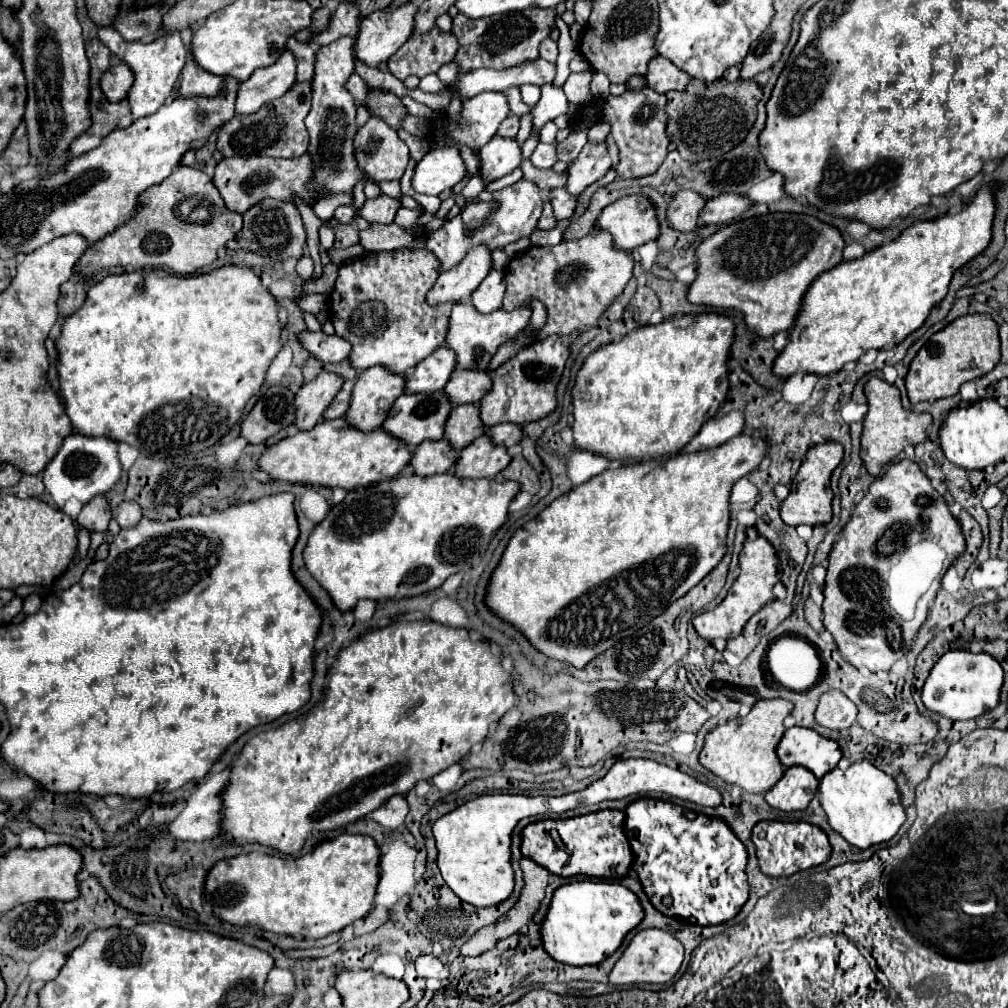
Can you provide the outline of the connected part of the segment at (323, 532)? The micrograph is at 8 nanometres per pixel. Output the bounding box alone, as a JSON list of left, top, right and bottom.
[303,472,521,610]

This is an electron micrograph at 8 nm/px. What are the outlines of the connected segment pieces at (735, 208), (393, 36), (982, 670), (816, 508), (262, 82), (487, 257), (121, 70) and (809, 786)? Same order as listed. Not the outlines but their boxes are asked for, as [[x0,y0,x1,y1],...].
[[701,194,753,224],[355,2,417,66],[921,650,1005,720],[781,442,843,526],[237,50,297,114],[429,246,491,304],[101,64,133,102],[765,768,819,810]]

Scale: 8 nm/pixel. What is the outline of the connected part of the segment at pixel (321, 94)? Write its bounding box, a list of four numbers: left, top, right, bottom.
[305,38,375,196]

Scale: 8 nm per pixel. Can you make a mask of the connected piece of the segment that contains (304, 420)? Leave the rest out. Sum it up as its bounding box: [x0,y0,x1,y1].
[295,372,345,430]

